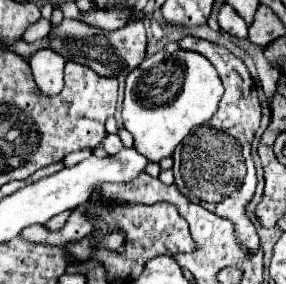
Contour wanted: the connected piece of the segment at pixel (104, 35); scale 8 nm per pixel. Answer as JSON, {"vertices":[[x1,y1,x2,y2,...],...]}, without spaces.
{"vertices":[[63,18,61,24,51,28,51,32,47,34,47,40,49,40,49,48,61,54,65,60,85,64,97,74,111,76,111,78,117,78,119,74,131,72,133,68,137,68,145,58,145,46,147,46,145,26,141,20,129,20,123,28,109,32,79,20]]}

